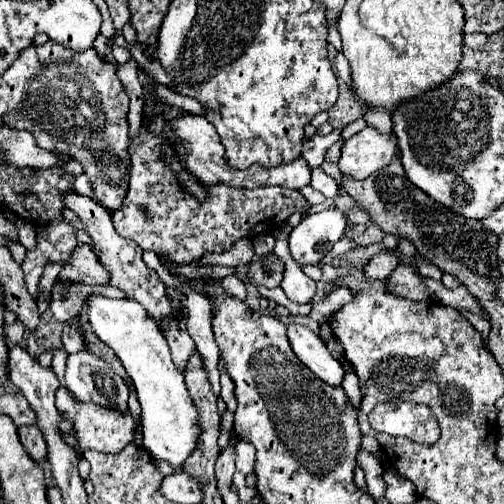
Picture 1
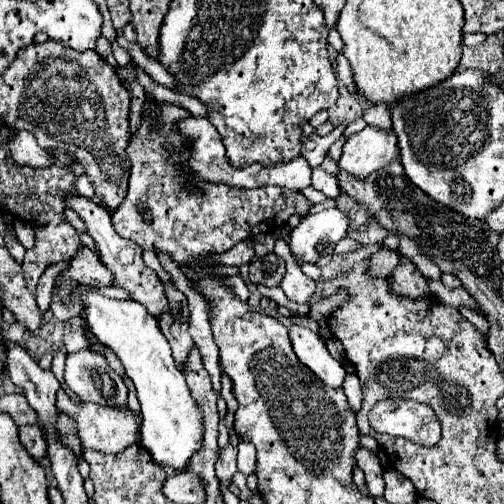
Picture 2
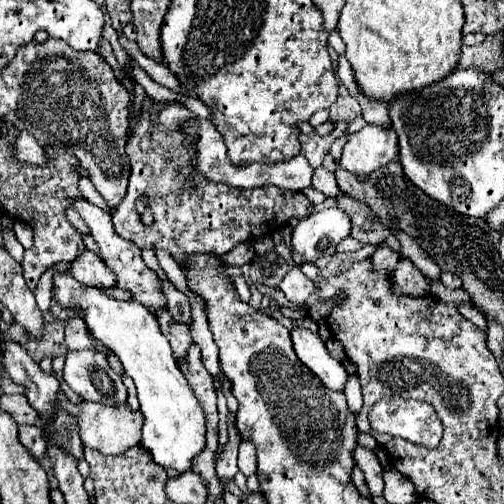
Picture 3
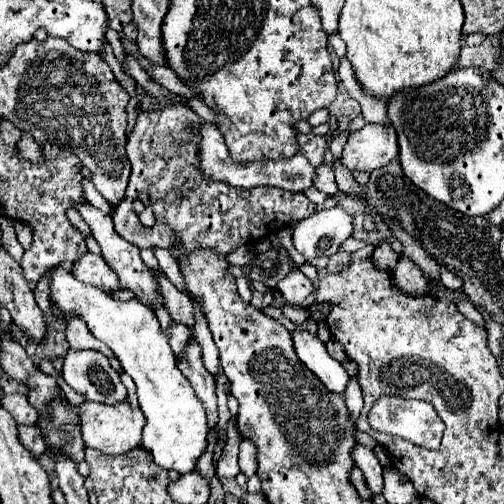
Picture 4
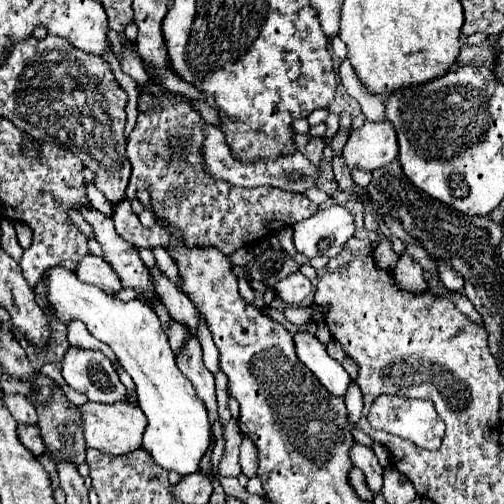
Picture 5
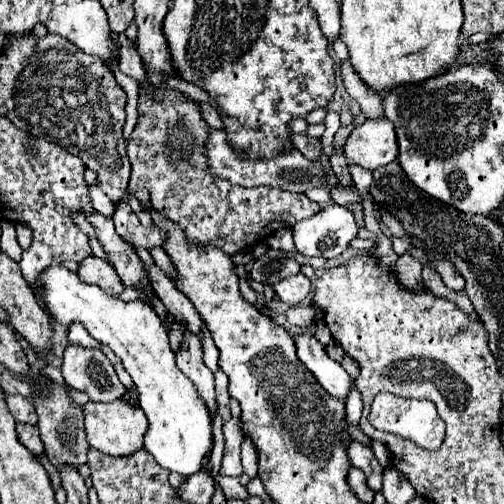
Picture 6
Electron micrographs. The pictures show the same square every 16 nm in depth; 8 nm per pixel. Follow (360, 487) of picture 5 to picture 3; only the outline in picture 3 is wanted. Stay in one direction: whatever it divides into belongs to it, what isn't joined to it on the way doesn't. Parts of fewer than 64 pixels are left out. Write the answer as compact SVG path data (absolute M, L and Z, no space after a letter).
M358 468L352 470L352 484L358 488L358 492L360 492L364 498L370 498L368 486L366 486L366 482L364 482L364 474L362 474Z

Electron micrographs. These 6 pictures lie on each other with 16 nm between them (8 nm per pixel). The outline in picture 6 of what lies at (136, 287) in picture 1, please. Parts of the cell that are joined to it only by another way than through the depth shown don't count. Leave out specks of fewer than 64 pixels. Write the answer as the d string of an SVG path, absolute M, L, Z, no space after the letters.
M98 212L86 214L86 218L96 226L96 234L108 254L108 262L116 268L118 276L124 280L124 286L138 286L138 288L150 286L146 270L142 268L142 260L132 250L132 246L116 234L112 220L104 218Z

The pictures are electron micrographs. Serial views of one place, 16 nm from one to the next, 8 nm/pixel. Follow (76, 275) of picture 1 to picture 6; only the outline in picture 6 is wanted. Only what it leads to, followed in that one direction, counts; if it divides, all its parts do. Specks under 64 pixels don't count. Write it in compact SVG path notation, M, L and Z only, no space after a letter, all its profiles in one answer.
M90 256L88 260L80 262L78 276L84 278L88 284L100 286L110 296L118 296L124 292L124 284L116 274L114 266L110 266L106 260L100 260L96 256Z

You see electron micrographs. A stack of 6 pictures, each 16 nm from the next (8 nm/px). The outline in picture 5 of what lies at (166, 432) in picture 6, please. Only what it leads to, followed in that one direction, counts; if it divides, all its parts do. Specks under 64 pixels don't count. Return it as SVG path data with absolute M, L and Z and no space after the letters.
M64 266L48 268L40 280L46 282L46 302L52 316L64 326L68 326L72 320L82 320L96 340L112 348L124 370L132 376L138 392L138 406L148 418L144 450L154 456L156 464L166 470L174 470L180 476L198 472L200 460L212 444L208 410L196 396L192 382L176 368L168 336L152 306L140 300L122 302L96 286L80 282L78 276Z

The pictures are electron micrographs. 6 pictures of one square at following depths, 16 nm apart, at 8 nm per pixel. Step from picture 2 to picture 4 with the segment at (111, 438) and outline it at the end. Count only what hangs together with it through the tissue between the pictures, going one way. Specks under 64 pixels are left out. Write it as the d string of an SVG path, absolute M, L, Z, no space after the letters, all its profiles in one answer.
M84 402L76 408L80 412L82 420L82 436L88 448L96 448L102 454L124 454L132 448L138 448L142 444L142 428L146 424L146 418L140 408L132 408L128 402L120 404L98 404L98 402Z

